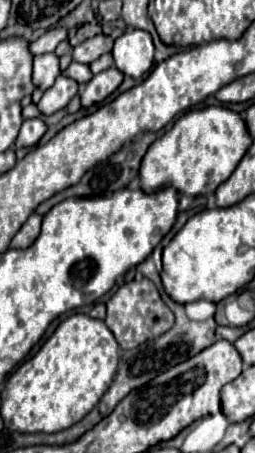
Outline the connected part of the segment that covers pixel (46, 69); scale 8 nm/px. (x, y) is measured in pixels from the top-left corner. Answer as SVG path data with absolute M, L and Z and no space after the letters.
M48 52L48 54L40 54L40 56L34 56L34 84L40 88L40 90L46 90L54 84L56 76L60 74L60 68L58 68L58 56L54 52Z

